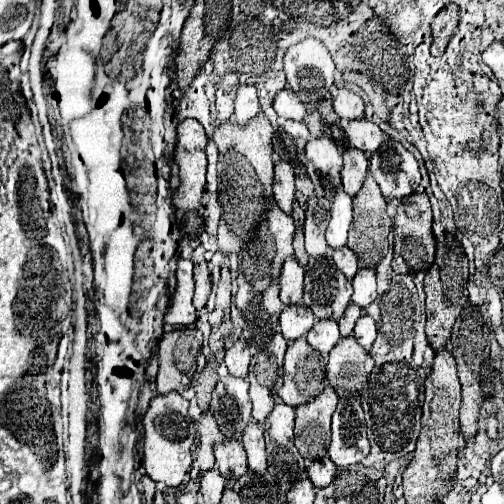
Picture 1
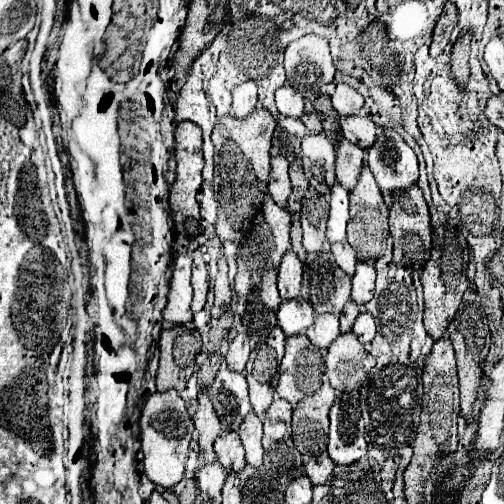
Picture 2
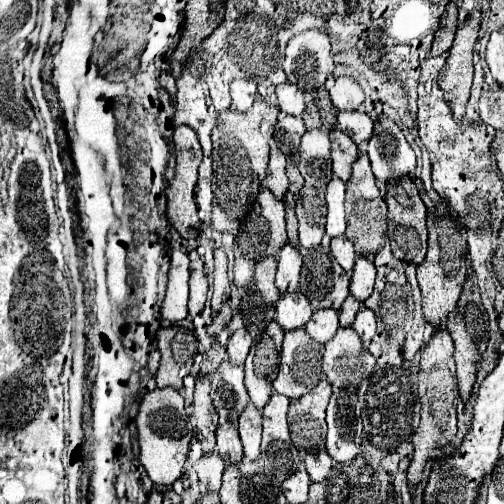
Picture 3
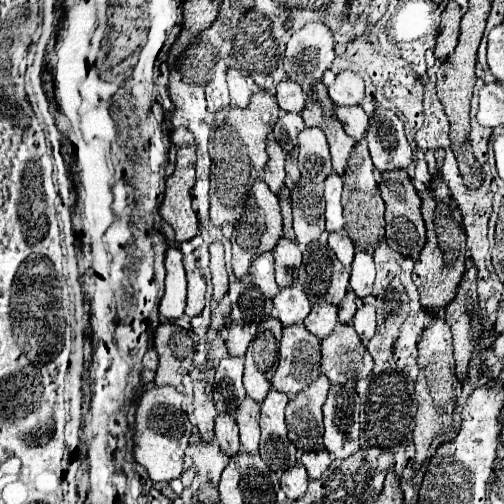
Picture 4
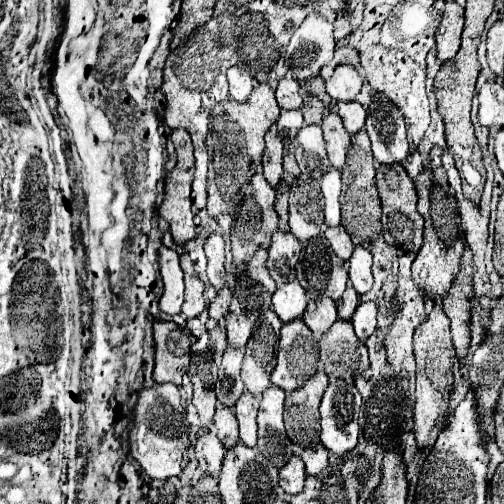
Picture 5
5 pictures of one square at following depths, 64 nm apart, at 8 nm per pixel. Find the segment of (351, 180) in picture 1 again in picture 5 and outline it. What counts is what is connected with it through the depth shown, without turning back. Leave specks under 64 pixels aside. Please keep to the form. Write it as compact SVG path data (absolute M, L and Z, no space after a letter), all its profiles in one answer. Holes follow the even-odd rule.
M328 112L322 118L322 130L324 130L324 140L326 140L326 150L328 150L328 158L330 164L336 170L342 170L344 160L346 160L346 152L350 146L350 136L340 120L340 116L336 116L336 112Z

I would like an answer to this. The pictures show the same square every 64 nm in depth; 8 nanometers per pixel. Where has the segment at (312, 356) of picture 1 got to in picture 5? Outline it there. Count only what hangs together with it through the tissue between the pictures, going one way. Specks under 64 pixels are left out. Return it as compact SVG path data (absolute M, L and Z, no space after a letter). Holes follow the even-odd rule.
M302 320L282 324L276 368L270 376L272 384L286 394L300 388L318 370L318 340Z

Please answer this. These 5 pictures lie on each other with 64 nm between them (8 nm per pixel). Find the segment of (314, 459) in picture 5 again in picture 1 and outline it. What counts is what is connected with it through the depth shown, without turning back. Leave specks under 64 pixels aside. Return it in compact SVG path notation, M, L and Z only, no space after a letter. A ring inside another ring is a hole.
M330 458L316 460L308 466L308 476L316 488L326 488L334 480L334 474L336 474L336 464L332 464Z

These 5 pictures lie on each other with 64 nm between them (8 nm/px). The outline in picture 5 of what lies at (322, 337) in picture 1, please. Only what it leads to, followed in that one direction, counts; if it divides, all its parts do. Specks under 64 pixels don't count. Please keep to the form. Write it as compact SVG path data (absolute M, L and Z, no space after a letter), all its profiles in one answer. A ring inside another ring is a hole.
M326 296L320 298L320 300L312 300L308 304L308 312L302 316L304 324L316 334L316 336L322 336L324 332L330 330L330 326L338 320L338 314L336 314L336 302L334 300L328 300Z

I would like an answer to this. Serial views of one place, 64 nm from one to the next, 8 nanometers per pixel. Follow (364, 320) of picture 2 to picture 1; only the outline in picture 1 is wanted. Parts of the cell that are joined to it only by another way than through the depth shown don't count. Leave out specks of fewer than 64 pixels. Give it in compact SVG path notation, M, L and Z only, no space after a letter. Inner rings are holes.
M364 314L358 322L356 322L356 328L354 328L354 338L356 342L364 348L364 350L370 350L374 340L376 340L376 322Z

